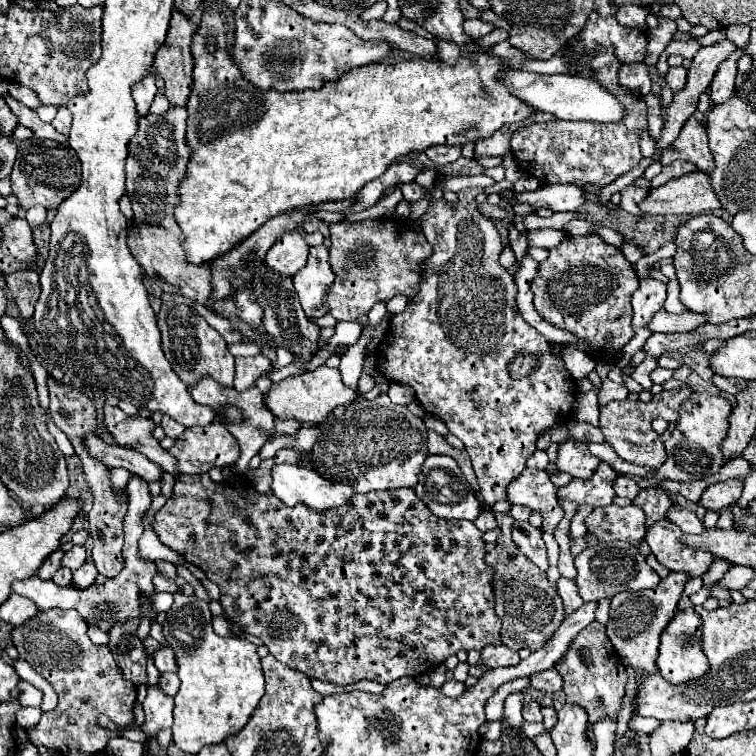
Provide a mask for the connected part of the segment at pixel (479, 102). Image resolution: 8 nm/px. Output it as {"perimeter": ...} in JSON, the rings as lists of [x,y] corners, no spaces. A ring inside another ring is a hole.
{"perimeter":[[[204,8],[202,10],[202,18],[198,22],[198,30],[192,36],[192,58],[194,58],[194,72],[192,72],[192,92],[190,98],[186,102],[186,144],[192,150],[192,156],[188,160],[186,166],[186,176],[182,178],[182,182],[178,184],[178,198],[180,202],[174,208],[174,218],[176,224],[180,226],[182,234],[188,234],[186,240],[182,242],[182,248],[186,252],[186,260],[190,264],[204,264],[204,262],[212,262],[214,258],[218,258],[220,254],[226,254],[230,248],[234,248],[236,244],[240,244],[242,240],[246,240],[252,232],[256,232],[266,220],[302,208],[302,206],[310,206],[310,204],[318,204],[318,202],[338,202],[338,200],[346,200],[356,196],[356,192],[370,180],[378,178],[380,174],[386,172],[386,168],[390,166],[390,162],[394,162],[400,156],[406,156],[410,152],[424,152],[430,146],[436,144],[466,144],[466,142],[476,142],[478,138],[488,138],[492,132],[496,132],[498,128],[502,128],[504,124],[514,124],[514,122],[522,122],[522,118],[526,118],[526,114],[530,114],[528,106],[522,106],[522,102],[518,102],[508,90],[506,86],[498,86],[496,82],[496,74],[500,70],[506,70],[508,64],[502,62],[500,58],[496,58],[492,52],[490,54],[482,54],[482,58],[478,58],[478,66],[470,66],[470,62],[466,62],[466,58],[460,58],[456,66],[448,66],[440,60],[402,60],[396,64],[374,64],[374,66],[364,66],[364,68],[356,68],[350,70],[346,74],[342,74],[338,80],[330,80],[324,82],[322,88],[318,90],[296,90],[296,92],[284,92],[280,96],[266,96],[264,90],[252,86],[248,80],[244,80],[242,70],[234,64],[230,48],[228,48],[228,30],[230,24],[226,24],[226,16],[222,14],[220,8]]]}

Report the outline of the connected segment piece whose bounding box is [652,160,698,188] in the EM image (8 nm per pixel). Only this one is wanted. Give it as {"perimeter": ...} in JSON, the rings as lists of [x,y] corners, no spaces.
{"perimeter":[[[676,160],[668,166],[662,168],[662,172],[652,180],[652,188],[658,188],[662,184],[666,184],[668,180],[672,178],[678,178],[678,176],[684,176],[684,174],[690,174],[690,172],[696,172],[698,168],[692,164],[692,162],[682,162],[682,160]]]}

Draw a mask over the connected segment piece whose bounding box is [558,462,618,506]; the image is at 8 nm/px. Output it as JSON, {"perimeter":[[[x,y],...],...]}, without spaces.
{"perimeter":[[[600,462],[596,474],[588,480],[572,480],[568,486],[558,488],[558,496],[564,500],[572,500],[576,504],[590,504],[590,506],[610,506],[614,500],[612,484],[618,474],[606,464]]]}

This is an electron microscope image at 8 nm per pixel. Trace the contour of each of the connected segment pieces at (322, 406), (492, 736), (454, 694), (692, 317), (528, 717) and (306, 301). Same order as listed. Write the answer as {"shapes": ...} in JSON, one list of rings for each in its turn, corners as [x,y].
{"shapes":[[[[318,366],[312,372],[306,372],[300,376],[290,376],[286,380],[282,380],[280,384],[274,384],[270,388],[270,394],[266,396],[266,406],[270,406],[272,414],[278,418],[298,418],[300,422],[318,424],[324,418],[328,418],[338,406],[348,406],[350,402],[354,402],[358,398],[360,398],[360,392],[342,382],[338,368]]],[[[484,722],[480,734],[482,734],[482,738],[486,738],[486,740],[498,740],[500,734],[502,734],[500,722]]],[[[448,680],[448,682],[444,684],[444,688],[442,688],[442,694],[450,696],[450,698],[458,698],[458,696],[462,696],[462,694],[464,694],[464,690],[466,690],[466,686],[464,686],[462,682]]],[[[660,310],[648,328],[652,332],[690,332],[706,324],[706,314],[696,314],[692,310],[686,310],[684,314],[668,314]]],[[[528,702],[522,708],[522,716],[526,722],[542,722],[542,714],[540,714],[540,704],[538,702]]],[[[324,244],[310,246],[306,268],[302,268],[292,280],[306,316],[324,316],[326,310],[322,310],[322,294],[326,294],[330,282],[334,282],[334,272],[330,270],[328,250]]]]}

